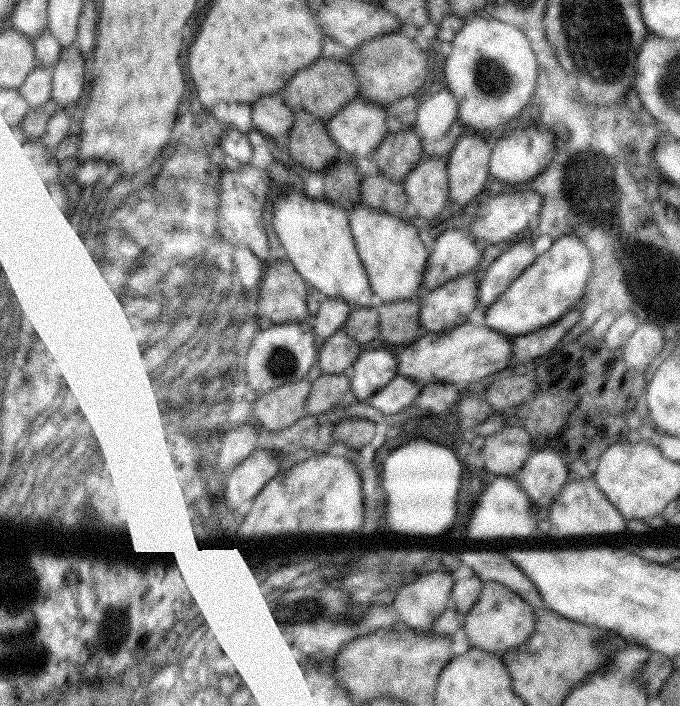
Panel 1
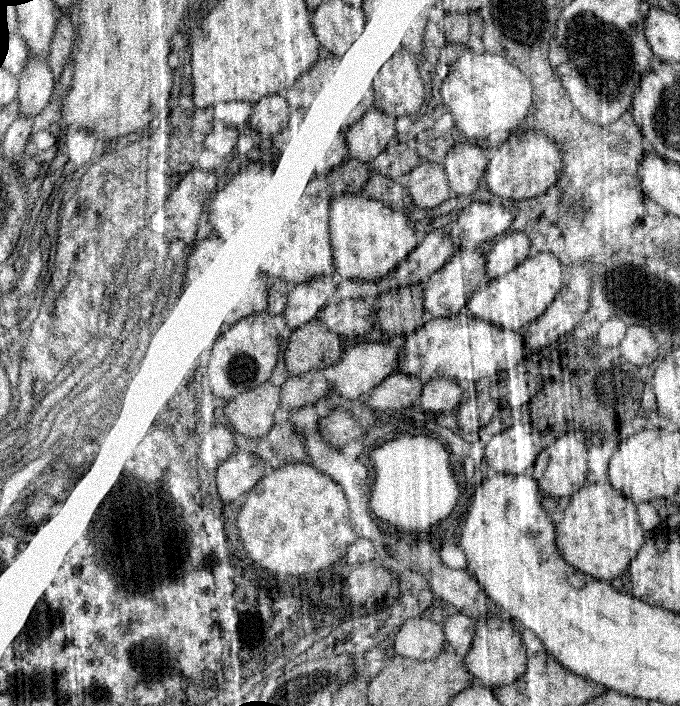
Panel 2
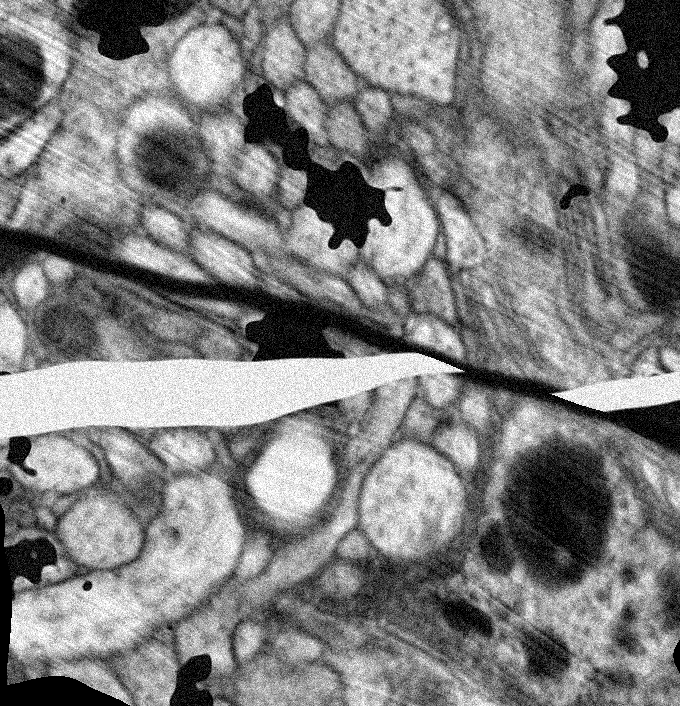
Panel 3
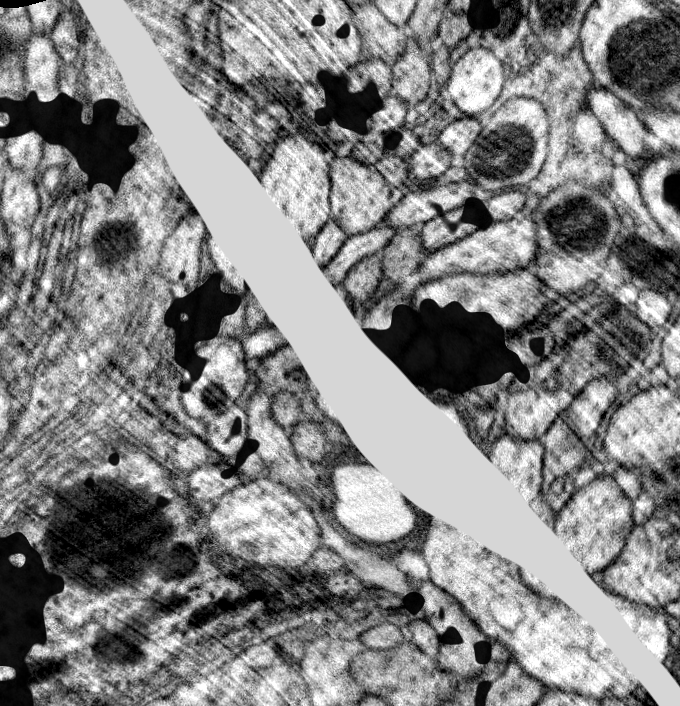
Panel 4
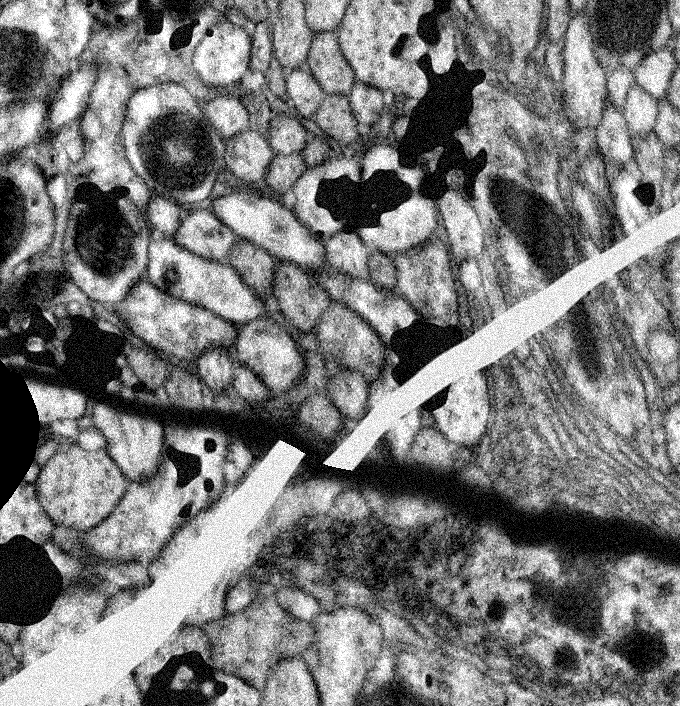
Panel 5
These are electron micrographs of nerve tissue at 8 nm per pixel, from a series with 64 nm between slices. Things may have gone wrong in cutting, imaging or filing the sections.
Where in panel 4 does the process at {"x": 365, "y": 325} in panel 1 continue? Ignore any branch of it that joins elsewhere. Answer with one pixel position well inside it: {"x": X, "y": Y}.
{"x": 363, "y": 280}

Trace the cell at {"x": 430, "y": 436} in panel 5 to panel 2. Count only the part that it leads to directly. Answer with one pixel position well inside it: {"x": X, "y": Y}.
{"x": 250, "y": 414}

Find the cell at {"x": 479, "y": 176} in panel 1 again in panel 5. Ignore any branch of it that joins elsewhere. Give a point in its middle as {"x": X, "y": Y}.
{"x": 229, "y": 116}

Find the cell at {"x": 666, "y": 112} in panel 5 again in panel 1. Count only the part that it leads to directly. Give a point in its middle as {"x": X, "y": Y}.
{"x": 9, "y": 108}

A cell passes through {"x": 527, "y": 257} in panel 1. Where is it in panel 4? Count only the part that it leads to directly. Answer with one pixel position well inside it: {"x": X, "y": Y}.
{"x": 501, "y": 208}

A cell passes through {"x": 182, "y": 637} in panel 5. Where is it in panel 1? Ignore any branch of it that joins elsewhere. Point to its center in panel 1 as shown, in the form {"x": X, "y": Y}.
{"x": 547, "y": 667}

